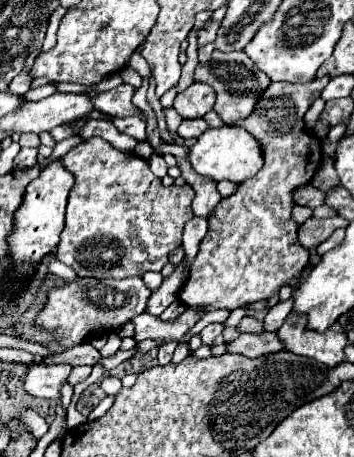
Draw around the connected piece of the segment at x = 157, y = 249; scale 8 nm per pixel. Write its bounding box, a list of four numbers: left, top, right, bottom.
[57,136,195,280]

